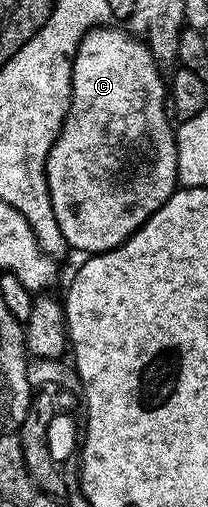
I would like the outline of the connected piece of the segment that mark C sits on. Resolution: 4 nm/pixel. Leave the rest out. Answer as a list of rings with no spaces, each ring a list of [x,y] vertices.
[[[121,26],[92,28],[79,42],[79,50],[73,60],[73,97],[69,103],[61,132],[49,151],[45,167],[45,177],[51,194],[51,206],[55,210],[59,230],[63,230],[63,238],[67,238],[70,249],[77,251],[78,248],[79,251],[85,252],[84,254],[96,254],[109,252],[111,249],[119,247],[130,236],[135,235],[145,225],[147,218],[151,218],[151,214],[155,214],[155,210],[159,210],[159,206],[163,206],[163,202],[167,202],[167,198],[171,198],[177,191],[179,187],[177,182],[177,138],[174,125],[172,123],[169,125],[171,112],[167,107],[167,80],[166,77],[161,77],[161,68],[162,65],[155,59],[153,51],[145,42],[138,40],[132,32]]]

